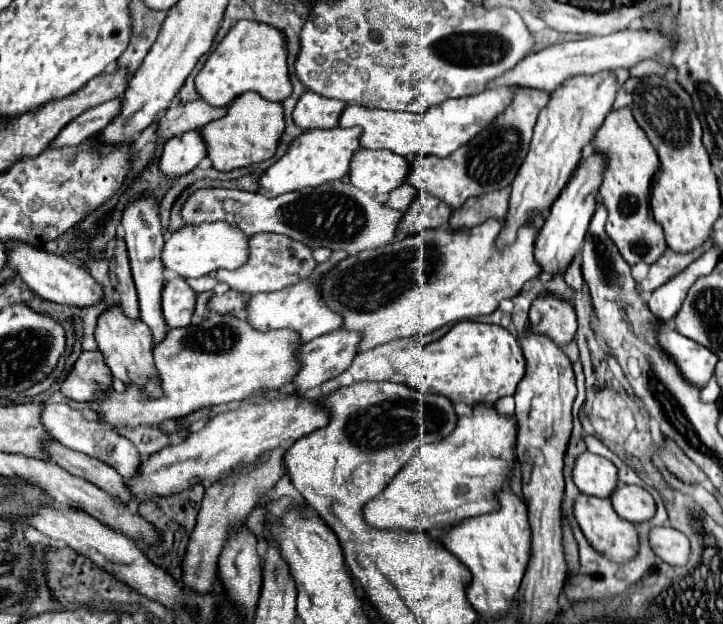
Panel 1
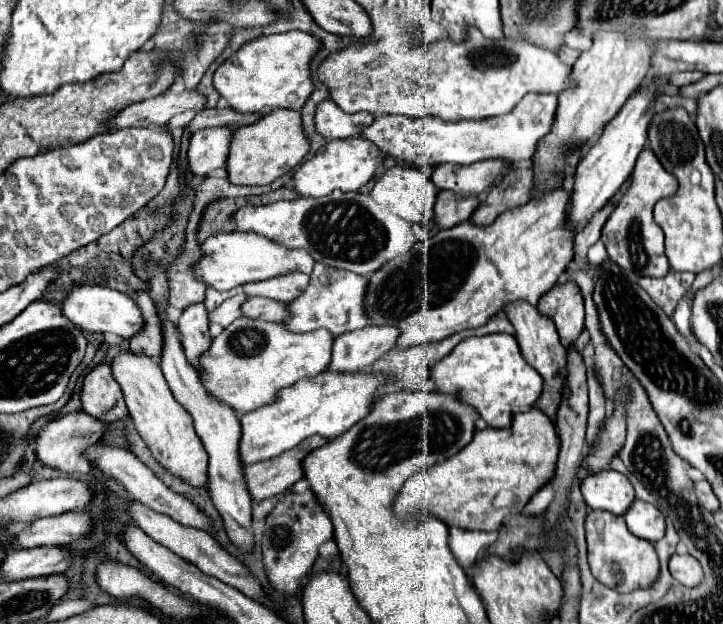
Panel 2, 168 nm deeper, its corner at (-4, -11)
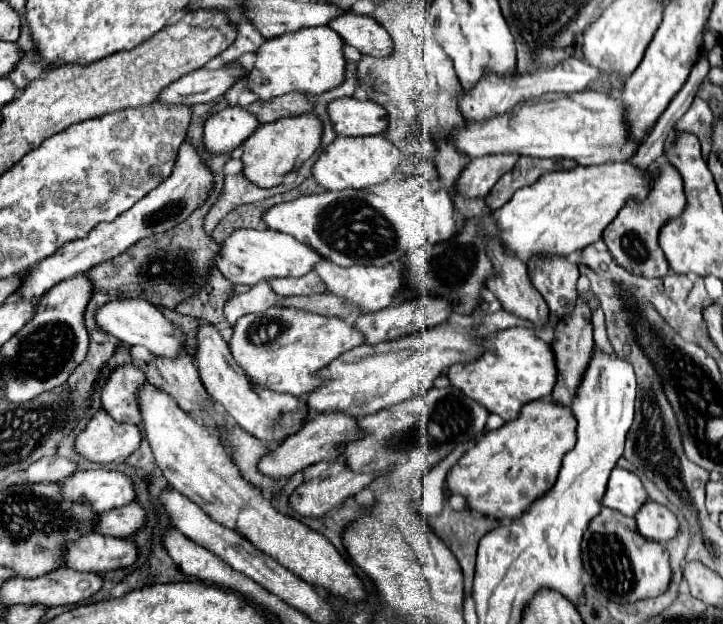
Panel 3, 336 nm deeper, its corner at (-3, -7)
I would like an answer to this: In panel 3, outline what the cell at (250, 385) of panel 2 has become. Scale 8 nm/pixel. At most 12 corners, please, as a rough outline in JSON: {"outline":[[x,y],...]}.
{"outline":[[270,307],[228,347],[254,385],[304,399],[362,335],[340,317]]}

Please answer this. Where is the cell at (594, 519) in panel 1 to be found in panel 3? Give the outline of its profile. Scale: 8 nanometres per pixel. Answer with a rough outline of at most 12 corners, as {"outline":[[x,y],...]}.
{"outline":[[602,509],[582,561],[614,603],[656,597],[670,583],[664,545],[634,517]]}

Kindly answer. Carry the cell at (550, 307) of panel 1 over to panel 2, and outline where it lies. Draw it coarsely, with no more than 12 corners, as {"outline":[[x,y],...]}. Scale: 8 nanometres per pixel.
{"outline":[[557,283],[537,309],[555,321],[565,347],[583,331],[577,283]]}

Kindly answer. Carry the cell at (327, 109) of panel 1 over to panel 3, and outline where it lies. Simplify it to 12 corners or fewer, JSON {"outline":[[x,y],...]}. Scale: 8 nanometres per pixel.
{"outline":[[336,99],[328,117],[338,135],[378,135],[386,111],[374,101]]}

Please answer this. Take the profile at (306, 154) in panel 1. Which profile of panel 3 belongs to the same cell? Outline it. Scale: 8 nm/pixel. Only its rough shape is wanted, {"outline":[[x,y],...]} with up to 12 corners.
{"outline":[[382,135],[336,137],[312,165],[326,191],[366,189],[400,165]]}

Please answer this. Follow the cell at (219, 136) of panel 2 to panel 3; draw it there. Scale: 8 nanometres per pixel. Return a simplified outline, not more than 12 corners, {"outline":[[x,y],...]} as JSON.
{"outline":[[226,107],[204,123],[204,149],[232,153],[256,127],[252,113]]}

